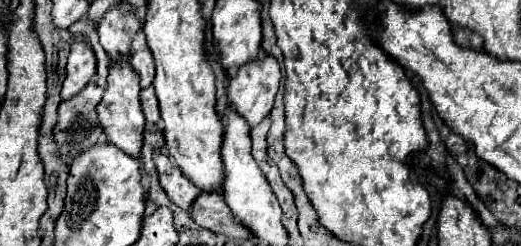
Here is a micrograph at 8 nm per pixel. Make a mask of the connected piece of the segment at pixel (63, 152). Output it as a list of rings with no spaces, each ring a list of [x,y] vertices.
[[[91,81],[81,93],[77,93],[73,99],[63,101],[63,103],[59,105],[59,119],[57,119],[57,125],[55,125],[55,129],[53,129],[53,137],[55,137],[57,149],[59,149],[59,157],[61,157],[61,161],[63,161],[65,165],[71,165],[73,159],[75,159],[81,151],[87,151],[89,147],[95,147],[95,145],[97,145],[99,135],[103,133],[103,129],[101,129],[101,125],[99,125],[95,107],[99,105],[101,97],[103,97],[103,89]]]

